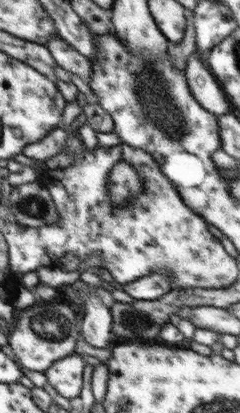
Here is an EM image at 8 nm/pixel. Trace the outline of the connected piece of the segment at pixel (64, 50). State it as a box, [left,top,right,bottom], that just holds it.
[46,38,92,84]

